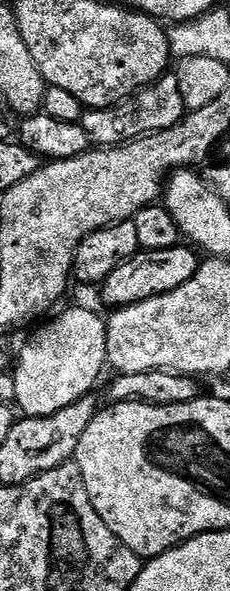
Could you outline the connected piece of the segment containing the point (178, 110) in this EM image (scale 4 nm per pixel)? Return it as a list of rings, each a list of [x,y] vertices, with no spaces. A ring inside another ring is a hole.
[[[166,72],[155,84],[139,91],[132,98],[126,98],[117,106],[108,106],[105,110],[86,109],[82,113],[80,124],[90,136],[105,134],[106,147],[123,146],[137,138],[144,138],[146,134],[158,134],[167,128],[175,128],[175,124],[185,119],[186,113],[177,75]]]

